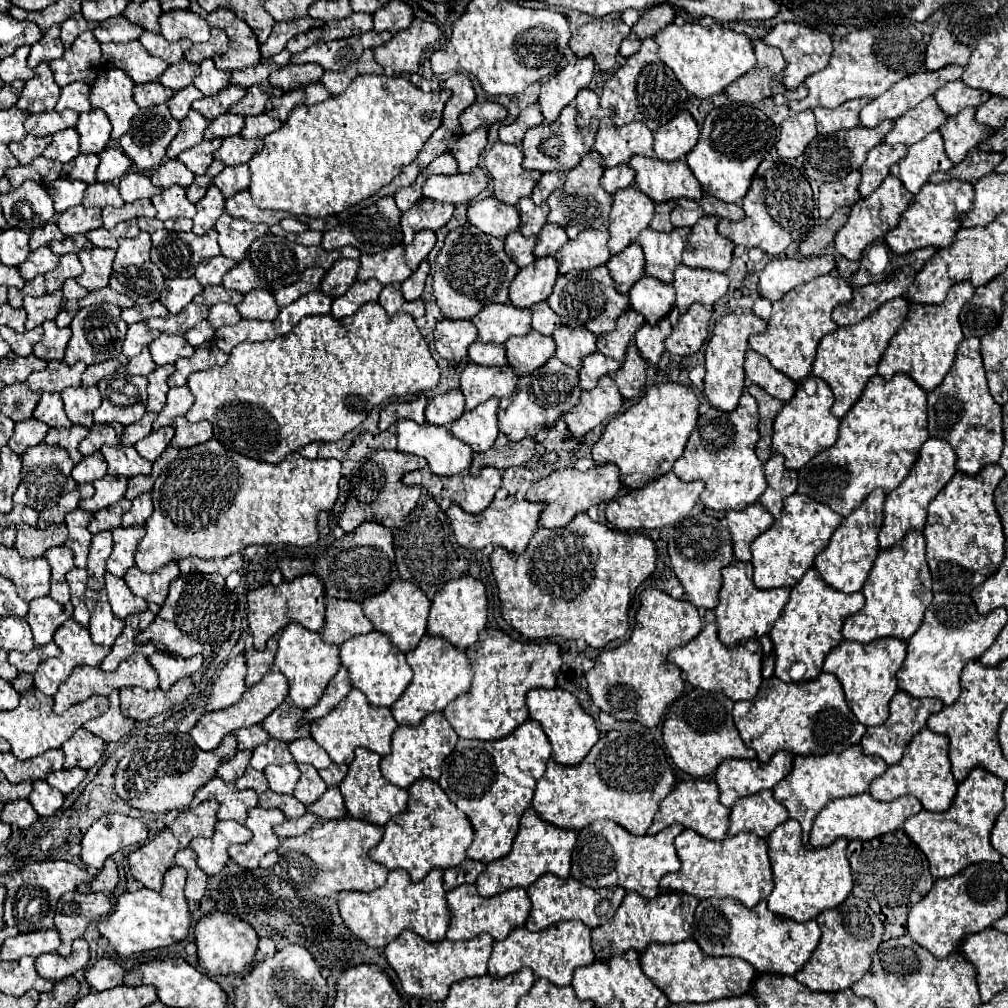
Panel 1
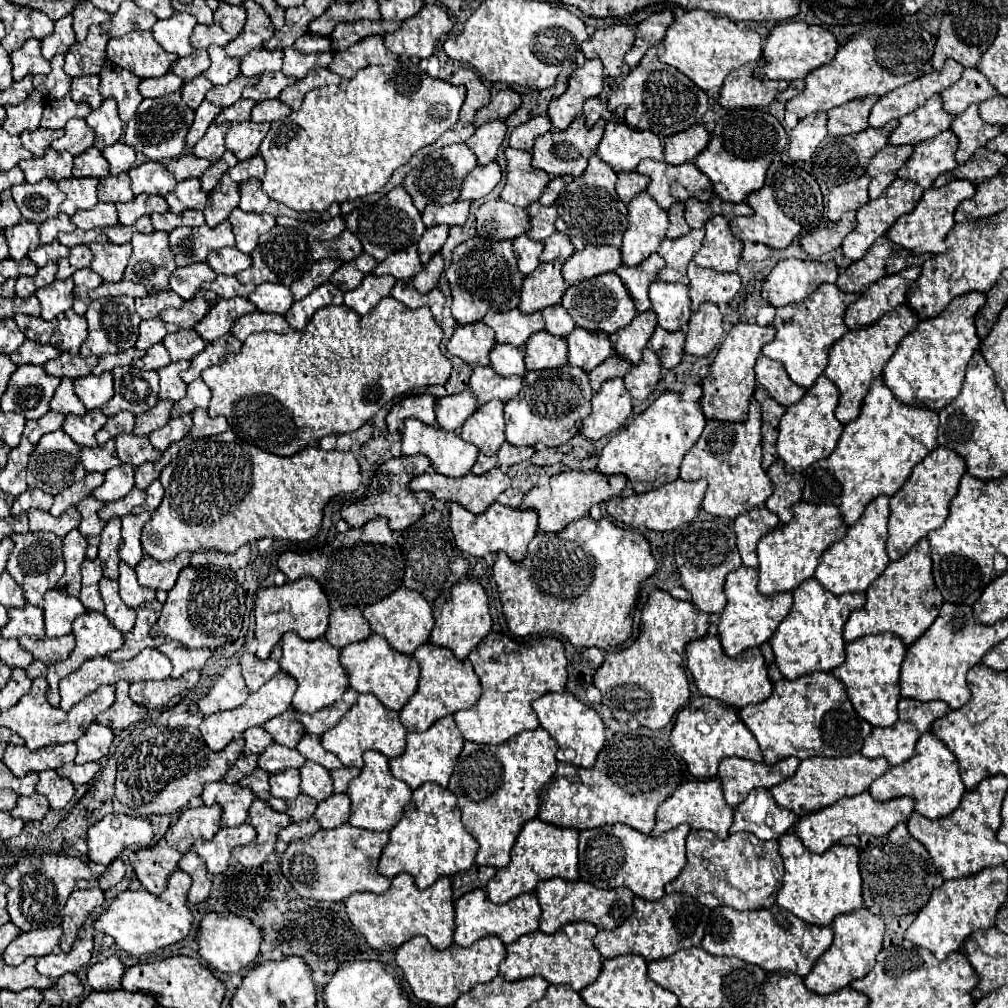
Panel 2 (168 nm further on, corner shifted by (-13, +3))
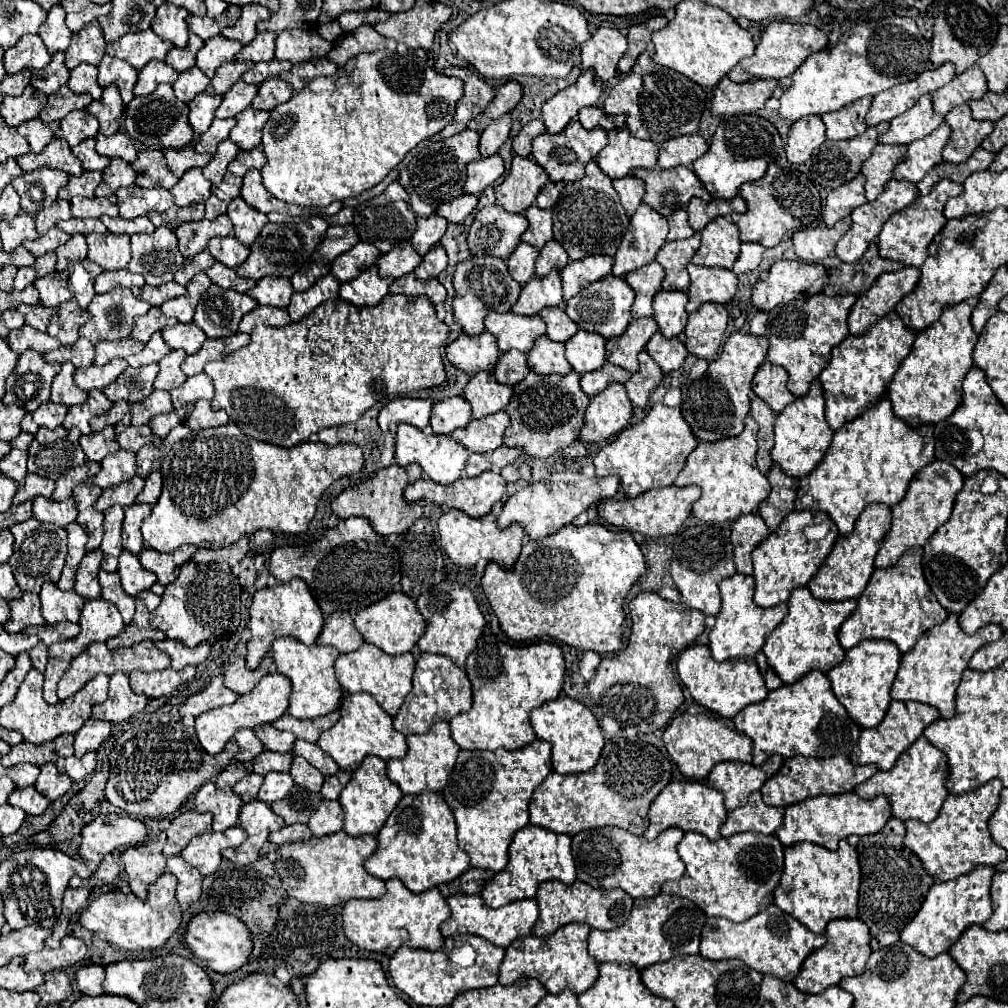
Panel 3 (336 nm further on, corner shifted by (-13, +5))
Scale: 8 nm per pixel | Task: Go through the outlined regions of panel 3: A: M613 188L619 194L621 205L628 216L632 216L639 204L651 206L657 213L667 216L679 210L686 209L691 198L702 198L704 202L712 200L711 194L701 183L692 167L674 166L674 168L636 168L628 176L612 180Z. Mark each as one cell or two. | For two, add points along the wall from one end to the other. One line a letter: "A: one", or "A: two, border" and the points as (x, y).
A: two, border (631, 174), (638, 177), (644, 183), (642, 202)

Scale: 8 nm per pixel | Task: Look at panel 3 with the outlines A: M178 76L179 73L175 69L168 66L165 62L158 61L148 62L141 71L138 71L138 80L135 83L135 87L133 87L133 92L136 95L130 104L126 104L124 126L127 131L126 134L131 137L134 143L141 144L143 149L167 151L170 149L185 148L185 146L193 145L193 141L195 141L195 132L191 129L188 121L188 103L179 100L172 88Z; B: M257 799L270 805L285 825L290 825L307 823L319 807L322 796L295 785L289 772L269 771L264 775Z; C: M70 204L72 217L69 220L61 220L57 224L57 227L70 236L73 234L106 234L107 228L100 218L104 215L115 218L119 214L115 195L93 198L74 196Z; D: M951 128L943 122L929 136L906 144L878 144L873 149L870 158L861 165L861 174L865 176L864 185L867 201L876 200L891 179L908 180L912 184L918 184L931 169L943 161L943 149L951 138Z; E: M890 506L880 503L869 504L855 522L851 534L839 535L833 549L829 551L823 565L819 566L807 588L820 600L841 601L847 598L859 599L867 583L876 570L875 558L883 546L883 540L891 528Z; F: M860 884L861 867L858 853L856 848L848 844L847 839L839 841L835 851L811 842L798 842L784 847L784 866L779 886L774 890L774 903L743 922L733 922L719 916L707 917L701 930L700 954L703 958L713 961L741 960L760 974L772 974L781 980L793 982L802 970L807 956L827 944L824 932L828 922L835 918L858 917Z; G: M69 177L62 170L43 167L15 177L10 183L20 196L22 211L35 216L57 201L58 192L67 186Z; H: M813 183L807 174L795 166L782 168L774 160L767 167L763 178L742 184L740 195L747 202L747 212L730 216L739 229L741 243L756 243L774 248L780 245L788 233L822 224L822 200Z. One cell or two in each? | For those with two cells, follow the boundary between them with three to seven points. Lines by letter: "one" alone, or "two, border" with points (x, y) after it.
A: two, border (171, 85), (164, 82), (149, 93), (136, 95)
B: two, border (295, 785), (284, 797), (276, 799), (269, 804)
C: two, border (72, 217), (94, 217), (99, 219)
D: two, border (907, 145), (904, 157), (893, 170), (894, 178)
E: one
F: two, border (773, 903), (790, 913), (814, 933), (823, 933)
G: one
H: one

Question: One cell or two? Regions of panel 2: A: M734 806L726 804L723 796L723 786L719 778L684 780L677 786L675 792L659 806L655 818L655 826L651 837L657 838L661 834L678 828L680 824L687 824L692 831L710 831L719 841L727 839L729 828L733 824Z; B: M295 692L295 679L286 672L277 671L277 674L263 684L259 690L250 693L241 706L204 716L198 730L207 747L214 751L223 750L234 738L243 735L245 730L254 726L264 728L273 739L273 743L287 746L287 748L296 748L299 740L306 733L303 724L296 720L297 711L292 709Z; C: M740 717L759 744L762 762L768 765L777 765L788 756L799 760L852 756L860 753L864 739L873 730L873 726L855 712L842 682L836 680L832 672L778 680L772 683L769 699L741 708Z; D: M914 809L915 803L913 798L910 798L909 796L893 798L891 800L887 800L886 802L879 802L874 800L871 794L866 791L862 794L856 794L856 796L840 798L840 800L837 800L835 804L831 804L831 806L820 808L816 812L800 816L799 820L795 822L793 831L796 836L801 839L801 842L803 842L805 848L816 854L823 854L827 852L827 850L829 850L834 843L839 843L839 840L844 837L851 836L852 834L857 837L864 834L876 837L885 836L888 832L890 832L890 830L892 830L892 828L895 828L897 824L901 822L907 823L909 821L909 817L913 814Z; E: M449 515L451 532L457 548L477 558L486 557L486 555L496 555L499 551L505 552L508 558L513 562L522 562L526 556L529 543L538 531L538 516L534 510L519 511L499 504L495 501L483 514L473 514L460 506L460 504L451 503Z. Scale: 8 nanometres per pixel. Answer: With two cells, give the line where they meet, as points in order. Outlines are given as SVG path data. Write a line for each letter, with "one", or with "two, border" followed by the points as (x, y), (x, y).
A: one
B: two, border (291, 709), (275, 715), (261, 726)
C: one
D: one
E: one

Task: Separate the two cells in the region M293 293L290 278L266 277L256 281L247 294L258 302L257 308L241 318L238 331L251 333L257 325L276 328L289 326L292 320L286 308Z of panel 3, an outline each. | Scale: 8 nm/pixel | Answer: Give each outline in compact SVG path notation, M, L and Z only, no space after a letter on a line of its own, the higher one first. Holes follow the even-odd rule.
M266 277L256 281L255 286L247 290L251 298L255 298L258 305L272 308L287 308L294 290L290 278Z
M257 305L257 308L247 312L238 324L238 331L251 333L257 325L270 327L286 327L292 323L285 308L272 308L271 306Z

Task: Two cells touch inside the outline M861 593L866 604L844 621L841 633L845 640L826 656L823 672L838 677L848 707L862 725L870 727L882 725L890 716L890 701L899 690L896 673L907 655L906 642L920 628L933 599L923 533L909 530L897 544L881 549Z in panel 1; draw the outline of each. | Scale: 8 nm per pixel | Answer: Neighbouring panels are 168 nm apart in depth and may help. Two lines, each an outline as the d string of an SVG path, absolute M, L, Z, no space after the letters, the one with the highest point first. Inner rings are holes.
M909 530L902 537L901 541L887 549L881 549L874 560L872 570L868 574L861 593L865 597L864 607L847 617L842 627L842 635L845 640L857 641L857 643L872 643L878 639L895 637L903 642L908 639L920 628L926 608L930 606L933 599L932 574L925 558L925 538L921 531Z
M886 637L867 644L844 640L826 656L823 672L838 677L848 707L862 725L882 725L890 716L890 701L899 690L896 673L902 668L906 655L906 642L895 637Z

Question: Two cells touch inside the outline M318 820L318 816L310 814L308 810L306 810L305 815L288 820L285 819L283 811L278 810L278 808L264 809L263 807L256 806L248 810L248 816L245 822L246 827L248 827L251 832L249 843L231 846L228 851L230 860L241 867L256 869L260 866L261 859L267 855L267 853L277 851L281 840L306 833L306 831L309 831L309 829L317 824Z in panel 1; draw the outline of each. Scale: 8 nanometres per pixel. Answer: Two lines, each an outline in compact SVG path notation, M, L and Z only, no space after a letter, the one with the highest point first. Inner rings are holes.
M256 806L248 810L246 827L250 829L249 843L231 846L228 854L230 860L241 867L256 869L261 859L272 851L277 851L280 838L274 834L274 826L281 825L285 820L282 810L278 808L264 809Z
M306 810L306 814L301 815L301 817L289 820L285 819L281 825L274 826L274 834L278 835L280 840L302 835L315 826L318 820L318 816L310 814L310 812Z

